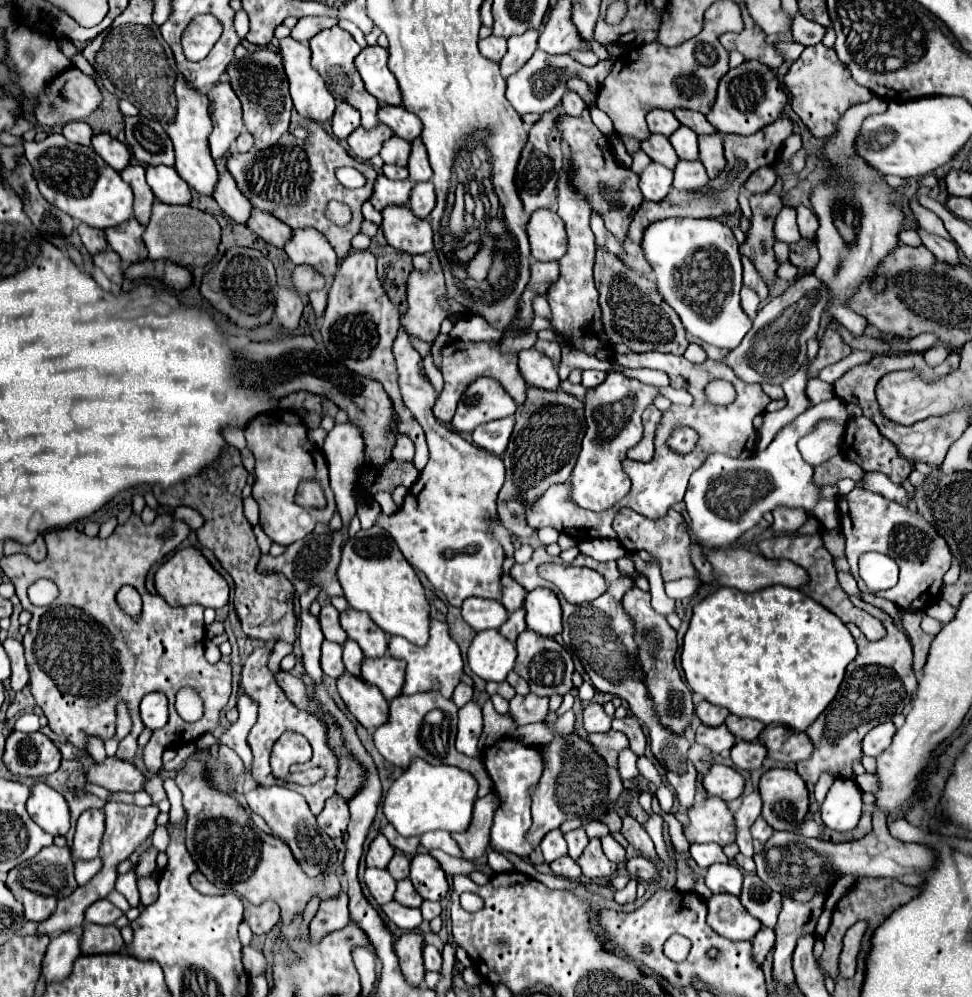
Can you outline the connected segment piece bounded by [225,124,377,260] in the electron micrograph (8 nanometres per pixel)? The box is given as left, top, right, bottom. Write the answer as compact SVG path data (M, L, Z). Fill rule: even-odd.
M315 124L311 136L299 144L301 144L301 154L261 154L257 150L249 150L243 154L231 154L227 158L225 168L235 178L241 194L257 210L271 212L273 216L277 216L281 222L285 222L293 230L307 228L307 226L319 230L329 240L329 244L335 248L337 258L343 260L351 252L351 238L359 234L359 228L363 222L361 204L371 196L377 172L373 170L371 164L351 158L347 150L335 138L331 138L319 124ZM339 166L357 168L367 178L367 184L359 190L343 188L343 184L339 184L339 180L335 178L335 168ZM333 198L351 206L353 220L347 226L335 226L333 222L325 218L325 206Z

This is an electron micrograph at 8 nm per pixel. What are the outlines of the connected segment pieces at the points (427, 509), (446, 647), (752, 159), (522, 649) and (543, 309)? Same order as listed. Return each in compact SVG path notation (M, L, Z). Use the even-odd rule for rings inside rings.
M403 326L399 328L393 342L393 356L403 402L425 430L431 458L417 484L409 490L403 506L391 516L379 514L375 526L381 526L395 538L409 564L421 570L433 588L447 596L451 606L461 606L469 596L499 600L501 566L505 556L501 544L489 530L487 518L493 516L497 492L505 480L503 460L485 452L483 448L473 446L457 432L437 422L431 412L437 396L431 382L427 382L419 372L421 356L411 346L409 334Z
M431 620L431 638L425 648L419 648L405 638L391 638L389 640L389 654L393 658L401 658L407 662L407 678L405 678L403 694L429 692L429 690L433 690L435 684L439 684L439 694L443 698L451 698L455 686L461 682L461 676L463 676L461 650L455 644L455 640L449 636L449 628L445 622Z
M787 114L779 116L779 120L775 120L773 124L761 128L759 132L751 134L751 136L739 136L739 134L727 134L725 136L725 158L727 158L727 168L719 174L719 178L711 180L703 190L697 192L681 192L671 188L669 196L661 202L643 202L641 208L635 212L631 224L629 224L629 232L625 236L625 240L621 242L621 248L625 252L625 256L621 258L621 262L627 264L627 268L647 276L651 272L651 266L647 264L643 250L641 250L641 238L643 238L643 230L645 226L649 226L655 220L663 220L663 218L671 218L671 216L689 216L689 218L717 218L717 216L725 216L737 210L737 196L739 190L743 186L743 182L761 166L769 166L775 164L779 160L783 142L787 136L791 136L793 132L793 124L789 120Z
M525 630L517 638L517 652L519 652L519 656L515 662L515 672L529 684L533 694L537 694L537 696L553 696L553 694L565 696L573 688L573 684L571 684L573 658L555 638L545 638L545 636L535 634L533 630Z
M537 296L533 300L534 313L549 320L551 316L550 307L545 296Z

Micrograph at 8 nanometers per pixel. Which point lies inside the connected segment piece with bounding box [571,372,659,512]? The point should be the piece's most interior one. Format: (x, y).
(613, 410)

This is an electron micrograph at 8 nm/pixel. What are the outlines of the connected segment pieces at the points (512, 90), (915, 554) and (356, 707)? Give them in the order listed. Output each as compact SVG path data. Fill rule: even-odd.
M537 50L533 54L533 58L519 72L515 72L507 78L507 100L519 114L529 114L529 112L545 114L561 102L561 96L567 92L567 80L573 74L579 74L589 86L599 86L599 82L603 82L607 72L611 70L611 64L613 64L611 60L603 60L597 66L587 68L587 66L581 66L577 60L573 60L569 54L549 56L541 50Z
M853 488L849 494L839 496L837 500L837 506L839 506L839 515L841 522L841 529L846 538L845 554L847 554L847 562L851 566L851 574L855 576L858 587L867 592L867 594L873 594L873 596L879 596L879 598L887 598L891 602L895 602L901 610L925 610L929 608L929 604L933 604L933 600L939 598L941 594L941 586L943 586L943 574L951 568L951 552L949 552L949 546L947 542L937 536L935 528L931 524L927 524L923 520L923 516L919 516L919 512L911 512L907 508L903 508L901 504L897 502L891 502L887 498L883 498L881 494L875 494L875 492L869 492L865 488ZM863 552L883 552L887 556L891 556L897 566L899 566L899 582L889 588L889 590L883 590L883 592L871 592L865 582L861 578L857 578L857 560Z
M345 672L337 680L337 690L349 712L365 728L379 728L381 724L385 724L385 720L389 720L389 702L383 698L377 686Z

